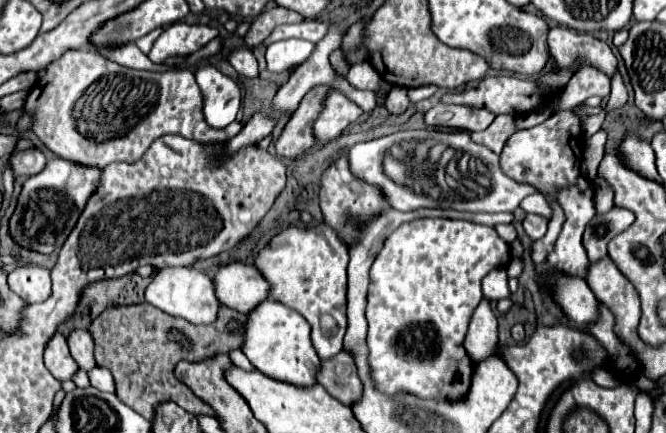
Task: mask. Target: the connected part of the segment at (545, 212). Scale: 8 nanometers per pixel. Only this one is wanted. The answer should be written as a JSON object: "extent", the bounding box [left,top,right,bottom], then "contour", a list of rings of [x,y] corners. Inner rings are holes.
{"extent":[521,193,553,221],"contour":[[[535,193],[535,195],[529,195],[521,201],[521,209],[525,209],[527,213],[535,213],[535,215],[541,215],[545,217],[547,221],[551,221],[553,217],[553,209],[549,207],[547,199],[541,195],[541,193]]]}

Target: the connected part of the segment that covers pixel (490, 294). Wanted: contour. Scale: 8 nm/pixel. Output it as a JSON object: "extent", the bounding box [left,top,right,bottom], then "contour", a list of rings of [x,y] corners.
{"extent":[483,269,509,301],"contour":[[[495,269],[483,279],[483,295],[489,301],[499,301],[503,297],[509,297],[509,287],[507,287],[507,273],[505,269]]]}

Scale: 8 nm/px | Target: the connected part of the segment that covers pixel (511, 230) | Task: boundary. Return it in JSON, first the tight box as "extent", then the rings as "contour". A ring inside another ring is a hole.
{"extent":[495,224,517,244],"contour":[[[499,224],[495,226],[495,230],[508,244],[511,244],[517,238],[517,233],[513,224]]]}

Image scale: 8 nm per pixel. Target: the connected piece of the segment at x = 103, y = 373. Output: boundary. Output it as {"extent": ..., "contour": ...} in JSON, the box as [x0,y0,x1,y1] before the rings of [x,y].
{"extent":[89,367,115,393],"contour":[[[93,367],[89,373],[89,381],[91,387],[97,387],[99,391],[107,391],[107,393],[115,393],[115,381],[109,369],[105,367]]]}

